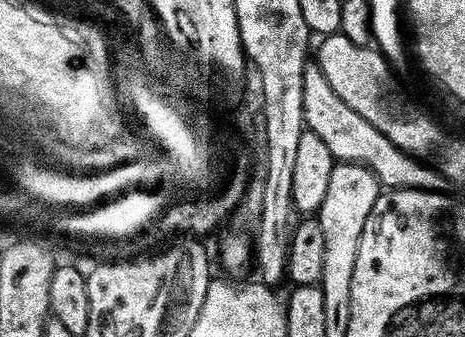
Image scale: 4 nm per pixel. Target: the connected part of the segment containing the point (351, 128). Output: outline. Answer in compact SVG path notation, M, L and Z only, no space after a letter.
M315 62L306 63L303 70L303 114L305 126L308 131L319 134L320 140L326 144L327 150L331 150L334 161L346 164L361 164L364 168L370 168L375 174L377 183L382 189L414 188L424 192L445 192L447 181L445 176L436 168L426 164L423 160L417 160L408 156L399 146L395 146L367 118L355 114L335 90L331 90L331 82L323 78L323 70Z

